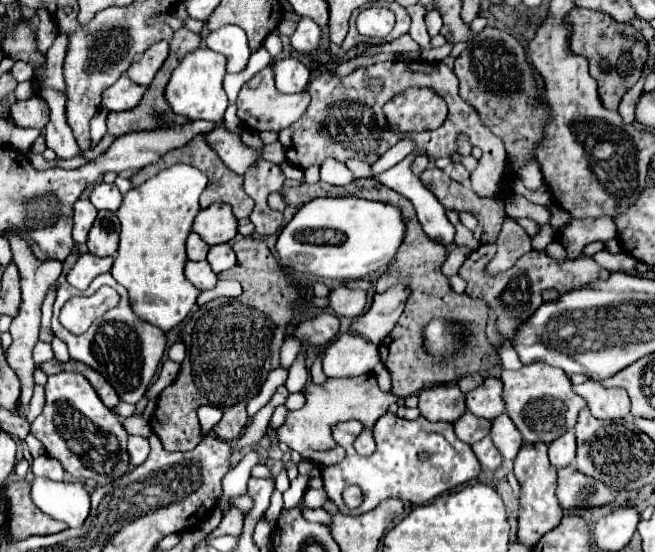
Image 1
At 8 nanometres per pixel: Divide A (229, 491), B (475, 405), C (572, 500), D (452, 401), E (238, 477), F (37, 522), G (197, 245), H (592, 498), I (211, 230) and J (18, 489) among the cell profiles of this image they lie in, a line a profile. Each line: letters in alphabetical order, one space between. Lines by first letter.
A E
B
C H
D
F J
G
I

